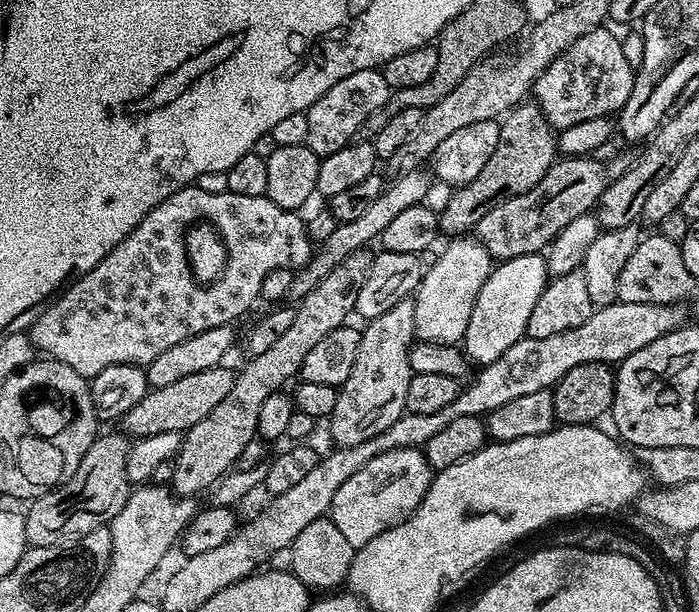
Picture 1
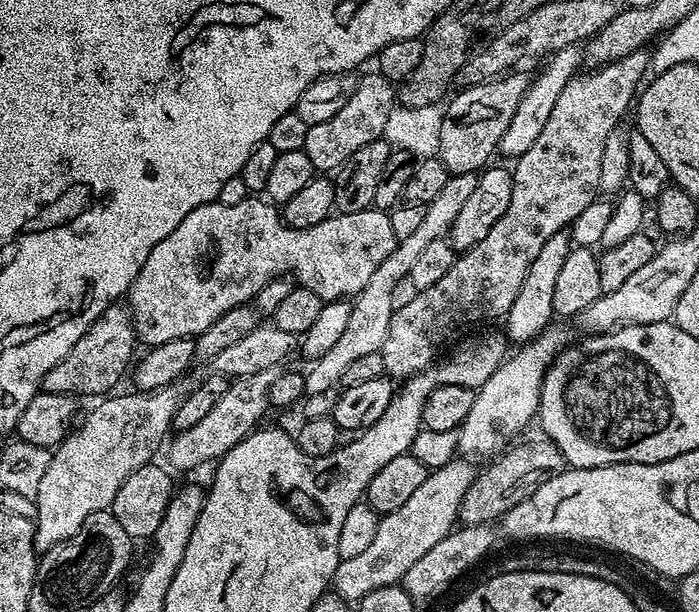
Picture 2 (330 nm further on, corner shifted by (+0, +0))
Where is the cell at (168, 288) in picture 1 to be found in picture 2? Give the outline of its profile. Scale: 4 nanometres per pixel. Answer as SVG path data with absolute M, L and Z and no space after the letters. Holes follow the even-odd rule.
M249 198L235 206L219 202L203 204L186 214L176 229L150 250L150 258L146 258L138 278L128 287L126 307L132 314L137 337L143 343L145 340L145 345L174 342L174 338L187 340L214 326L226 310L255 301L258 290L279 276L291 274L299 287L314 290L326 302L355 298L374 270L389 258L396 243L388 212L375 206L354 214L341 212L327 216L318 226L292 228L284 221L281 209L264 198Z

